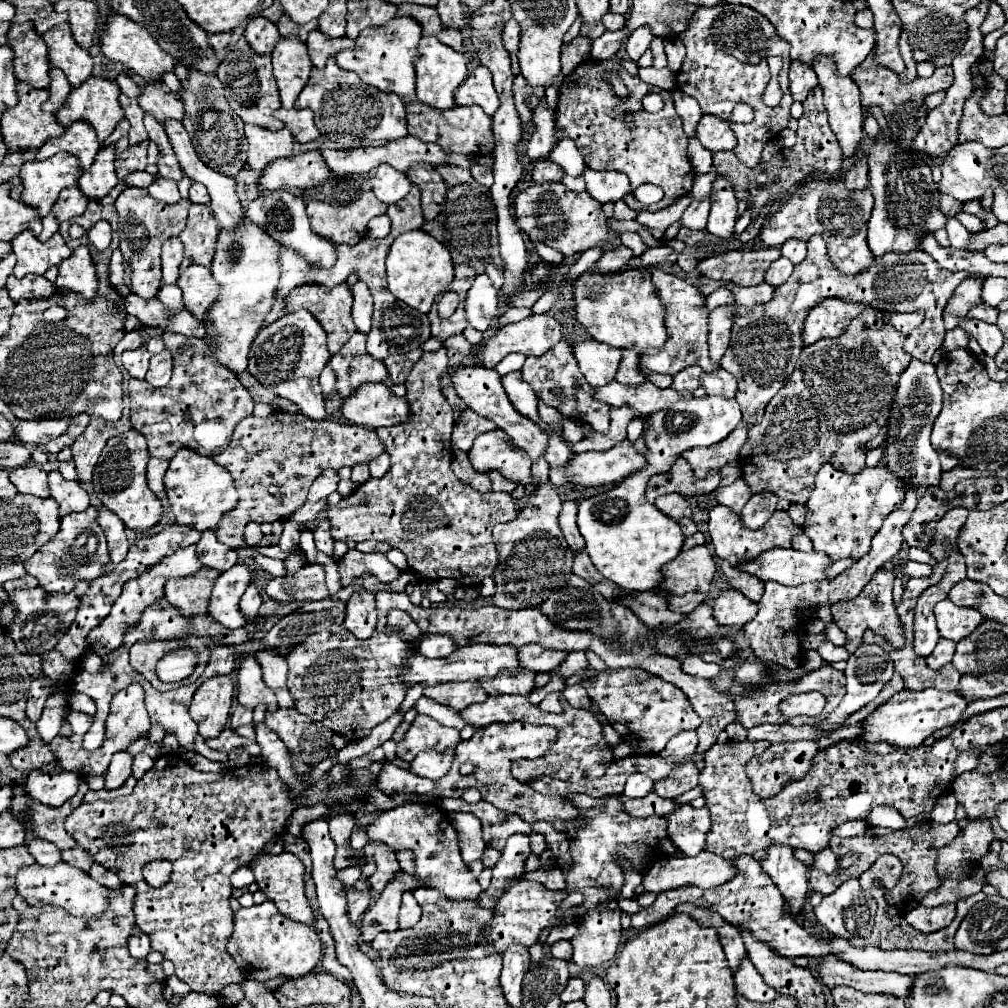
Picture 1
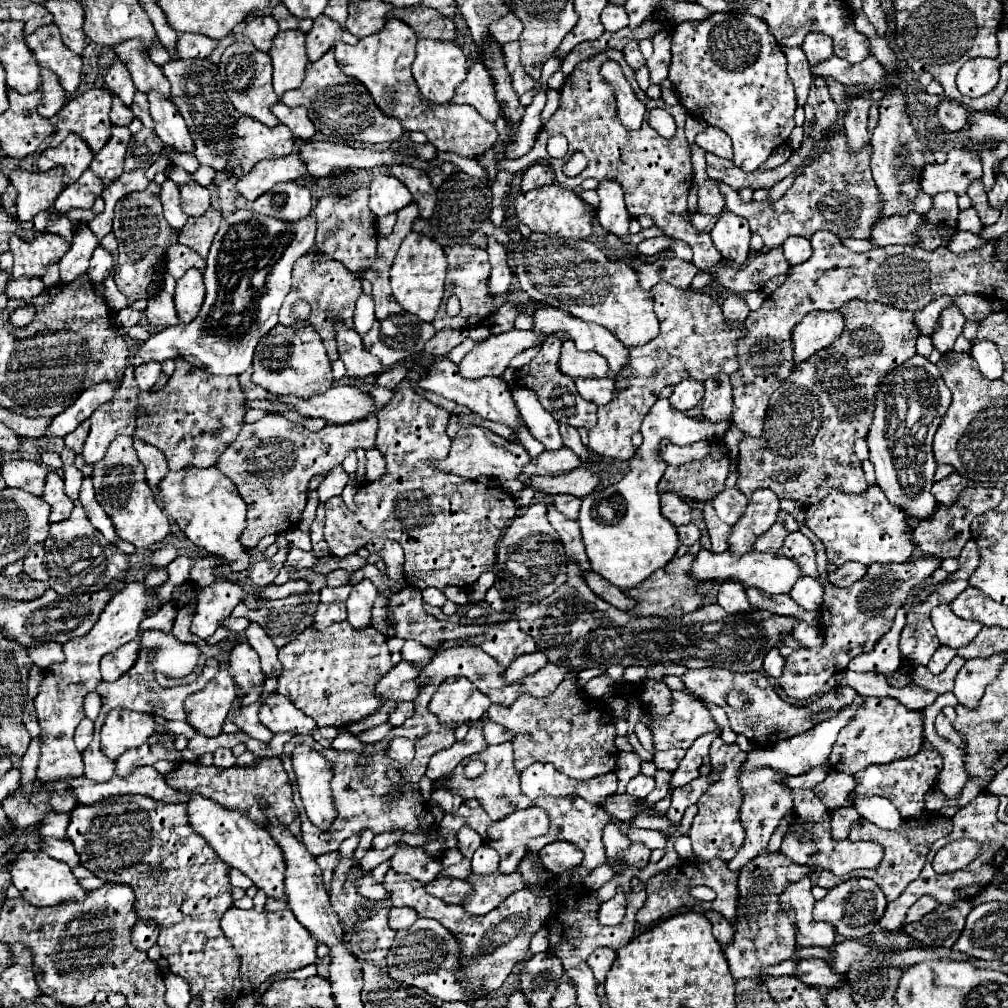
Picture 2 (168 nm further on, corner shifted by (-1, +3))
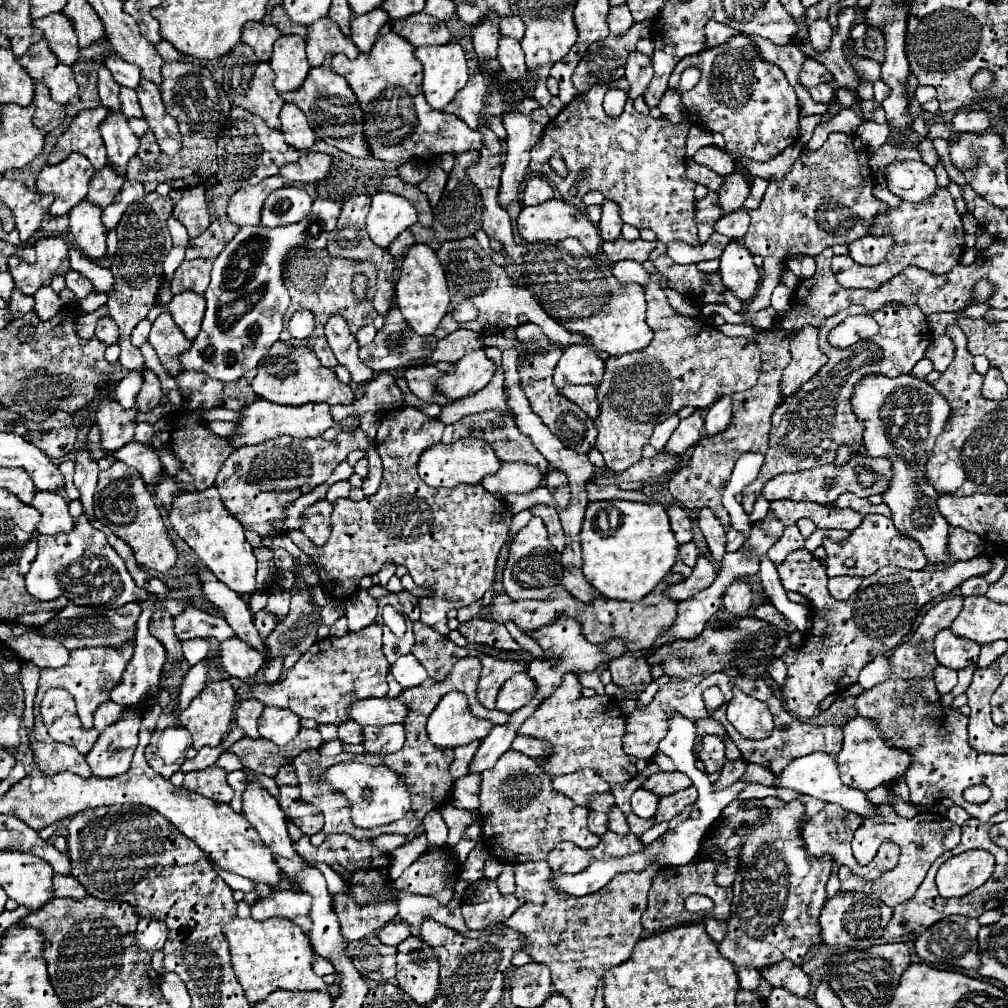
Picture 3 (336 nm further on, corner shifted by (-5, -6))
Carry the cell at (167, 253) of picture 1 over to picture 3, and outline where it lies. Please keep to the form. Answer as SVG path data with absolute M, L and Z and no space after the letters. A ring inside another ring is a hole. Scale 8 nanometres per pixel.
M194 259L184 261L172 279L172 293L184 293L194 291L198 295L204 295L208 283L210 283L210 271L212 261L210 259Z

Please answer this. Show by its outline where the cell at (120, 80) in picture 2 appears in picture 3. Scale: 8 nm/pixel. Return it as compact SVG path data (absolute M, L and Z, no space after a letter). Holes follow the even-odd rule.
M112 53L110 57L106 57L106 67L112 71L114 79L120 85L130 87L130 89L138 87L138 81L140 81L140 69L138 69L138 65L126 63L126 61L122 61L122 57L118 57L116 53Z

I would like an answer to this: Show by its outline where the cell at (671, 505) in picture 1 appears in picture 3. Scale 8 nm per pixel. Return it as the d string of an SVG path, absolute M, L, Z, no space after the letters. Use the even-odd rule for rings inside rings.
M670 505L666 509L666 513L670 517L670 525L672 525L672 531L676 535L676 541L680 545L692 541L692 521L690 521L688 513L682 507L678 507L678 505Z

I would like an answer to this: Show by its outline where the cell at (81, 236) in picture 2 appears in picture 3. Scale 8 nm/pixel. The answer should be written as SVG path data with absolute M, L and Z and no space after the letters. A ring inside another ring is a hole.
M88 201L78 203L72 207L70 215L70 233L74 241L80 245L80 251L90 257L98 259L106 253L106 227L102 225L102 209L90 205Z

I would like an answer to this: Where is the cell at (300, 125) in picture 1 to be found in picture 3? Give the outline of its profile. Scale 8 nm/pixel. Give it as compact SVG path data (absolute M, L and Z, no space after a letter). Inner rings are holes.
M286 103L280 111L280 121L282 121L280 131L284 133L284 141L288 145L292 145L298 151L308 151L314 145L316 135L312 133L306 115L296 105Z

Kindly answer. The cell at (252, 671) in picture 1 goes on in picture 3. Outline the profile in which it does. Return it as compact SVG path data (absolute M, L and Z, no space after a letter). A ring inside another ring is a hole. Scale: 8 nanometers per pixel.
M230 637L220 643L220 663L232 677L254 681L264 665L264 657L240 637Z

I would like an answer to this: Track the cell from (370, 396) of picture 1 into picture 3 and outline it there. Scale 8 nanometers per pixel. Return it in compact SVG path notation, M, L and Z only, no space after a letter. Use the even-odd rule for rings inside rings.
M256 399L252 405L244 407L240 411L240 415L242 417L240 417L240 421L236 421L236 431L228 437L230 445L234 445L234 447L256 445L256 443L262 443L276 435L290 435L290 437L298 437L298 439L320 437L328 427L336 425L332 421L328 405L324 405L324 403L320 403L320 405L308 403L308 405L300 405L300 407L290 407L290 405L278 405L278 403Z

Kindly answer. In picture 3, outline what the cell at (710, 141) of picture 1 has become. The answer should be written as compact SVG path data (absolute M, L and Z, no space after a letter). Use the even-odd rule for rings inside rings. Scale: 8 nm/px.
M702 147L702 149L698 149L698 153L694 155L694 161L700 163L700 165L710 167L714 173L718 173L722 177L730 175L736 169L732 157L726 151L722 151L720 147Z

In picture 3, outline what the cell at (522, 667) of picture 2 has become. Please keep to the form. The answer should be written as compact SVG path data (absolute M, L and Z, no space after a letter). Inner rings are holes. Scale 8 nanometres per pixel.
M518 673L514 677L510 677L504 685L502 691L498 691L498 699L496 699L496 707L500 711L512 713L520 707L524 707L532 697L534 697L536 689L534 689L534 681L526 675L526 673Z

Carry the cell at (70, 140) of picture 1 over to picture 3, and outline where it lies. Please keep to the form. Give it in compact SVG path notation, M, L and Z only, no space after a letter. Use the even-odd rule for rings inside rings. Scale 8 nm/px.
M72 153L58 165L46 165L36 179L36 189L54 195L50 215L66 215L74 205L78 205L88 193L88 181L92 175L94 169L90 161L78 153Z

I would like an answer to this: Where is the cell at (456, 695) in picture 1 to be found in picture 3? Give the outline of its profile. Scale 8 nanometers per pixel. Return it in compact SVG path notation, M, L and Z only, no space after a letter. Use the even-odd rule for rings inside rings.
M448 693L428 719L428 737L438 749L456 749L490 733L490 721L476 719L466 703L464 693Z

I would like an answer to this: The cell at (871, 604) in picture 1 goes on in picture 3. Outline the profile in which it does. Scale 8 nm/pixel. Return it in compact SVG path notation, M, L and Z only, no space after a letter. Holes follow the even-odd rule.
M806 549L790 553L780 565L778 575L784 589L796 591L810 601L812 633L804 637L802 647L790 647L780 657L788 667L786 685L782 689L788 711L794 717L818 715L818 705L824 697L842 693L858 681L862 667L866 667L874 657L890 653L904 641L926 603L936 597L950 595L966 579L984 575L990 569L992 561L988 555L980 555L964 563L952 563L944 569L910 571L900 567L882 567L870 577L864 577L858 593L852 593L850 599L834 601L826 589L826 567Z

